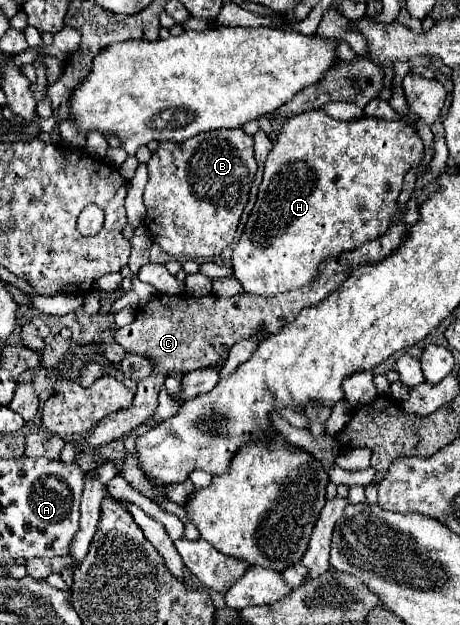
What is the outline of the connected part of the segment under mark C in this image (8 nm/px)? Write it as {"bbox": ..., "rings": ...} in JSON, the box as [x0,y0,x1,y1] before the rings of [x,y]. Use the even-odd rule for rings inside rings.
{"bbox":[85,223,407,447],"rings":[[[393,223],[389,231],[383,237],[377,237],[375,241],[369,241],[367,245],[361,245],[359,249],[353,249],[351,253],[341,253],[339,257],[333,257],[331,261],[325,261],[319,267],[319,273],[311,285],[303,285],[303,289],[293,289],[289,293],[277,295],[277,297],[259,297],[249,293],[239,293],[235,297],[193,297],[187,293],[181,295],[155,295],[149,303],[141,305],[137,309],[137,317],[127,327],[121,327],[115,331],[115,341],[125,347],[127,353],[143,355],[153,363],[153,373],[145,379],[137,381],[137,395],[129,409],[117,411],[103,421],[99,421],[85,437],[85,443],[89,447],[101,447],[107,445],[121,435],[129,433],[137,425],[141,425],[145,419],[149,419],[157,409],[157,395],[159,389],[169,375],[169,371],[177,373],[189,373],[203,367],[223,367],[229,349],[243,341],[243,339],[257,339],[263,341],[275,333],[279,333],[285,325],[295,321],[295,317],[301,313],[301,309],[315,305],[327,296],[329,291],[335,291],[351,267],[361,263],[375,263],[391,255],[403,241],[407,231],[407,225]]]}

